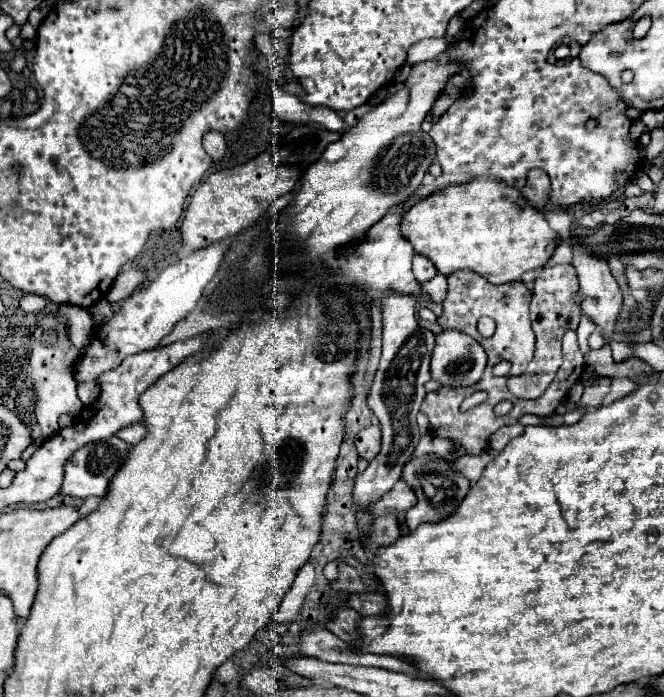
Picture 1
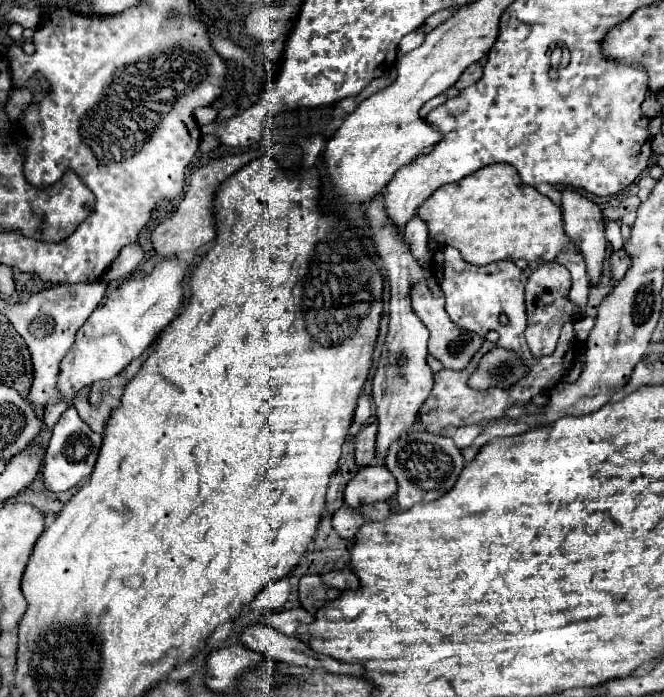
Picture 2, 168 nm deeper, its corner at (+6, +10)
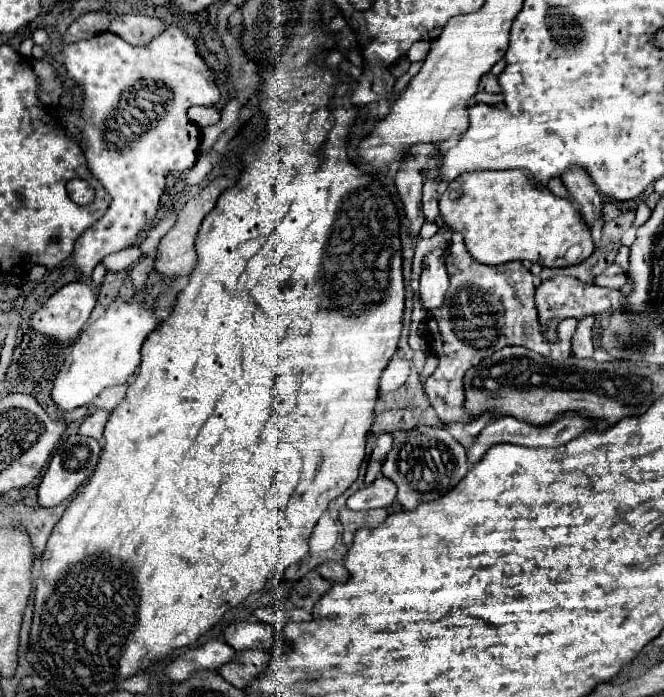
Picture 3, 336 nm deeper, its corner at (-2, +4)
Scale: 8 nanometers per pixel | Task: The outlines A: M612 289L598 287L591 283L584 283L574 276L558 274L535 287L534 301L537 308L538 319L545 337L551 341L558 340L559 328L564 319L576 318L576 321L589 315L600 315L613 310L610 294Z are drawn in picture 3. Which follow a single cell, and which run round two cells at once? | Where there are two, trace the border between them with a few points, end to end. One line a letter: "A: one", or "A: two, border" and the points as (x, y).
A: one

